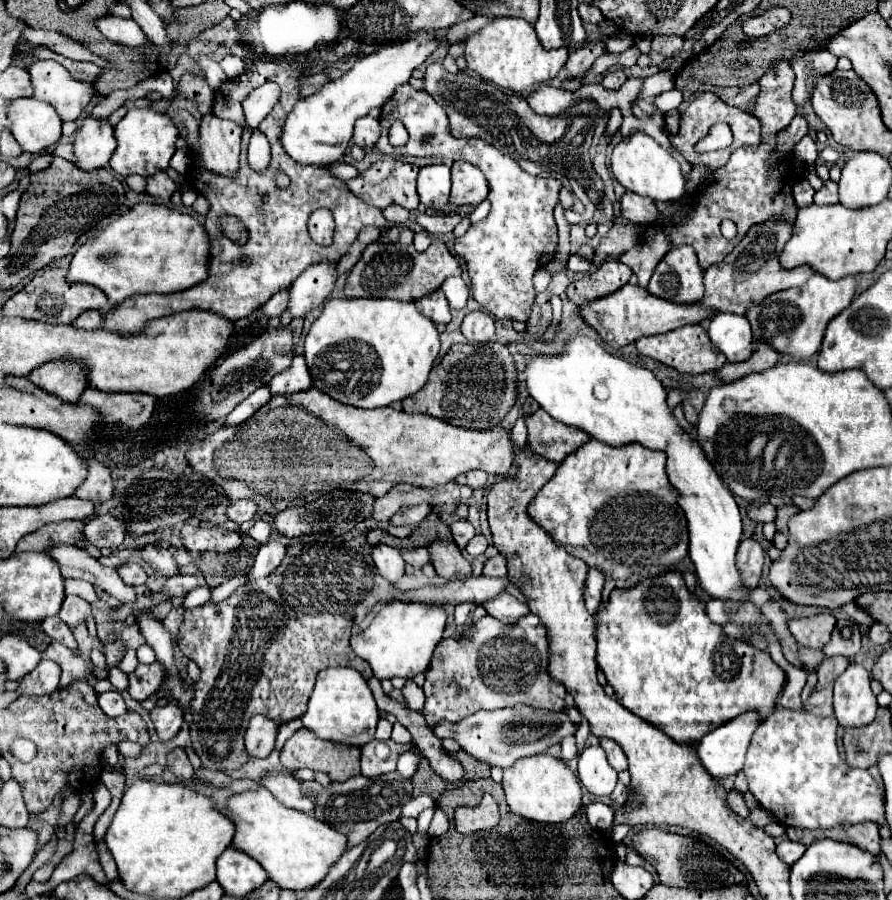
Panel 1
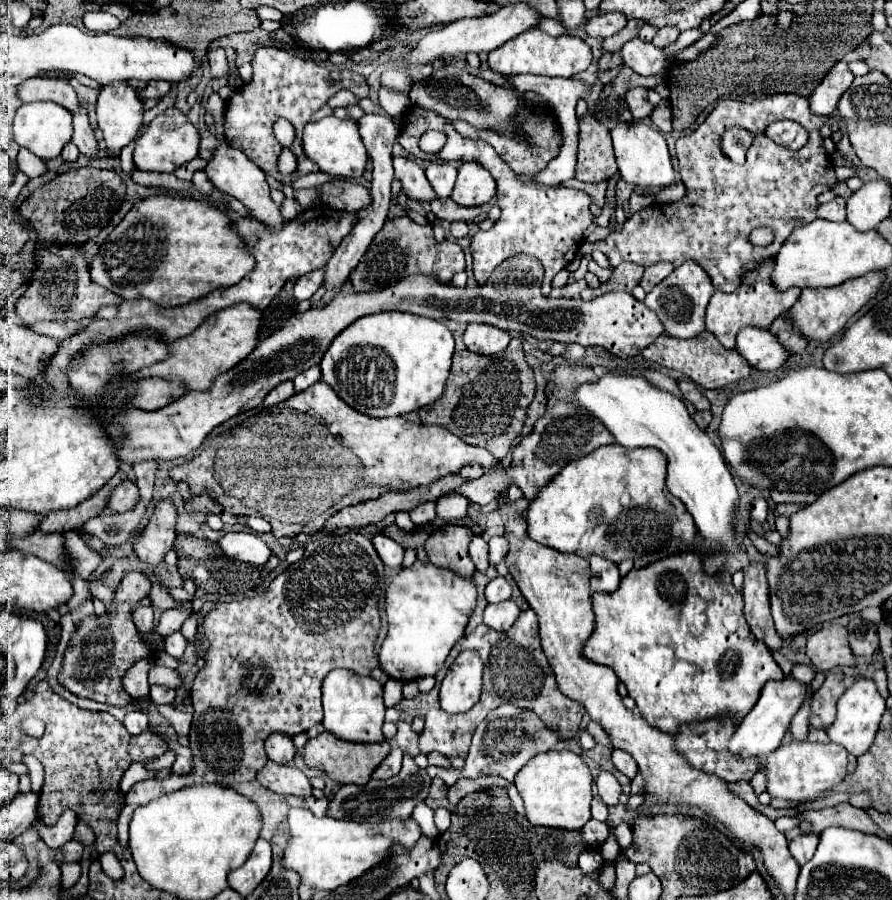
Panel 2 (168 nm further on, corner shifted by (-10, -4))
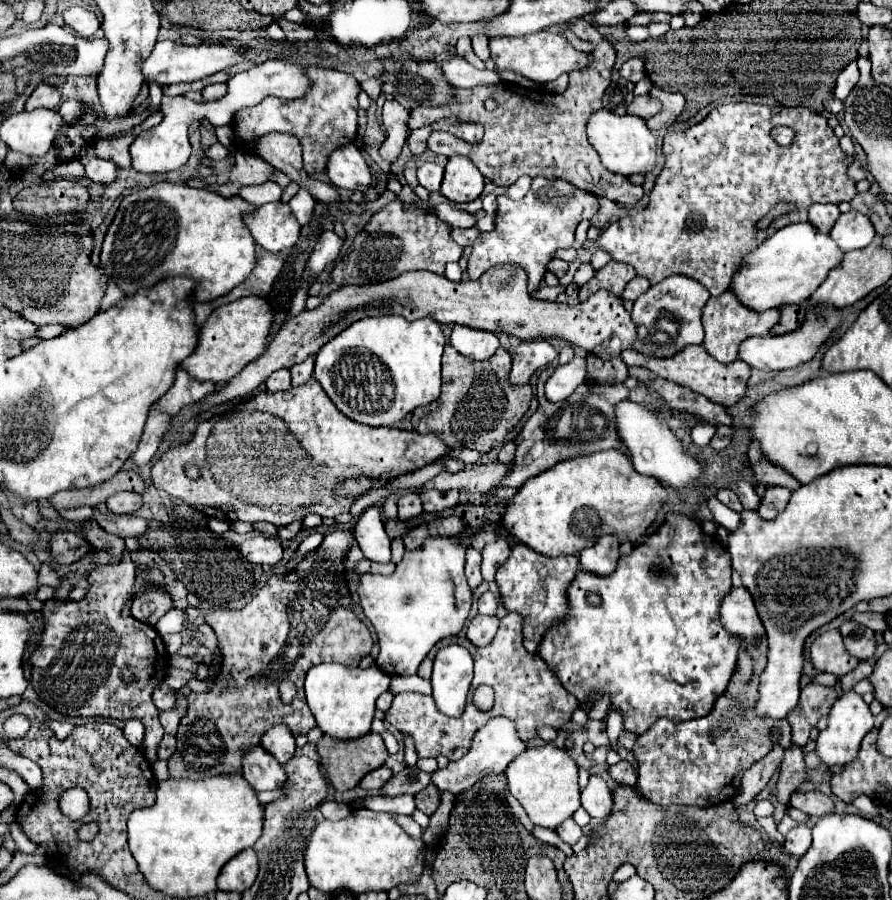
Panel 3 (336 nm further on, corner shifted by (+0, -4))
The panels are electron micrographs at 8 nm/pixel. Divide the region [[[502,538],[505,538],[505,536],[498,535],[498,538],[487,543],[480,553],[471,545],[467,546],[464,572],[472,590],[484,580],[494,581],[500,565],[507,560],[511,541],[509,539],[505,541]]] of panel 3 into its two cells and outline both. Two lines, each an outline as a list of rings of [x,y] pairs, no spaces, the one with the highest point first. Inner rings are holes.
[[[498,535],[493,542],[487,543],[482,551],[482,576],[483,580],[492,582],[495,580],[497,571],[507,560],[510,552],[511,541],[505,541],[505,536]]]
[[[471,545],[466,548],[466,563],[464,572],[468,581],[469,587],[474,590],[482,583],[482,552],[479,553]]]

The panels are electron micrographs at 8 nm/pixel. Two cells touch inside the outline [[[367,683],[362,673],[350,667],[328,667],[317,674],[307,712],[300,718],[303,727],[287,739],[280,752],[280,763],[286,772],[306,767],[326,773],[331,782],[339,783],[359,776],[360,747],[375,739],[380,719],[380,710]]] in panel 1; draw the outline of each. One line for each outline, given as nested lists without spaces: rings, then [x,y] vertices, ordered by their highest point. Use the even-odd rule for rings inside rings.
[[[328,667],[320,671],[309,696],[307,712],[300,718],[303,727],[317,738],[333,743],[360,748],[373,741],[380,710],[367,683],[362,673],[350,667]]]
[[[305,727],[297,729],[293,736],[287,739],[282,749],[280,763],[286,772],[293,772],[306,767],[314,772],[321,771],[326,773],[331,782],[339,783],[360,774],[361,750],[359,747],[319,739]]]

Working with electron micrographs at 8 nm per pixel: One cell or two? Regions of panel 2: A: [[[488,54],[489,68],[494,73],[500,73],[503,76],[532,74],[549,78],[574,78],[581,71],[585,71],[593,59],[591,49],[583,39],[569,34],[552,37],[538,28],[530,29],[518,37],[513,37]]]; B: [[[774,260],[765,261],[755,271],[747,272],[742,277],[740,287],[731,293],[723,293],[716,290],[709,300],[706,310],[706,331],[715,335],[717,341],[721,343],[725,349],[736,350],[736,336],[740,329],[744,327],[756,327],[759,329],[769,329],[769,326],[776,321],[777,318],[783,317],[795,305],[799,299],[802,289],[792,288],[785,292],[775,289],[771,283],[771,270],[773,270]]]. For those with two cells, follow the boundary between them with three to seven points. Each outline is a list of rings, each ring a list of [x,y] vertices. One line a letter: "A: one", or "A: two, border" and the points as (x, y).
A: one
B: one

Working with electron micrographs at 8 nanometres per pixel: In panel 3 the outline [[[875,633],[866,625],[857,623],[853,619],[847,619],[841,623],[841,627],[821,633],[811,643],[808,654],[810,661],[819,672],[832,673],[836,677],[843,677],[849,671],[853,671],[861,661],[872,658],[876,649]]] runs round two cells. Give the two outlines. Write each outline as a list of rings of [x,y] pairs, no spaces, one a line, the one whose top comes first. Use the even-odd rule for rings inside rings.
[[[853,619],[843,621],[839,631],[842,635],[843,644],[850,655],[860,659],[860,661],[872,658],[876,649],[876,632]]]
[[[839,628],[821,633],[809,648],[810,661],[819,672],[843,677],[861,662],[847,652]]]

